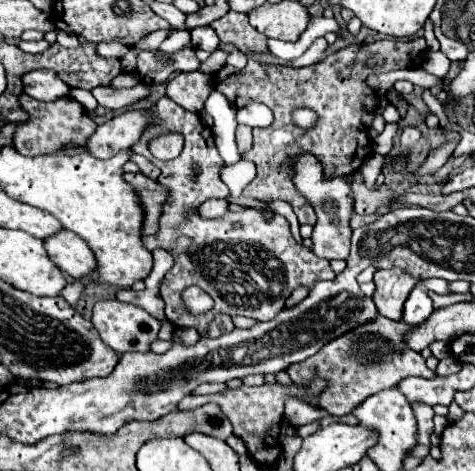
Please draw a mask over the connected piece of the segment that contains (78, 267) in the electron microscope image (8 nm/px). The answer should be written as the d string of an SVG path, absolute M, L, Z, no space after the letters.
M60 230L44 238L44 248L48 252L48 258L72 278L88 274L96 264L86 242L70 230Z

